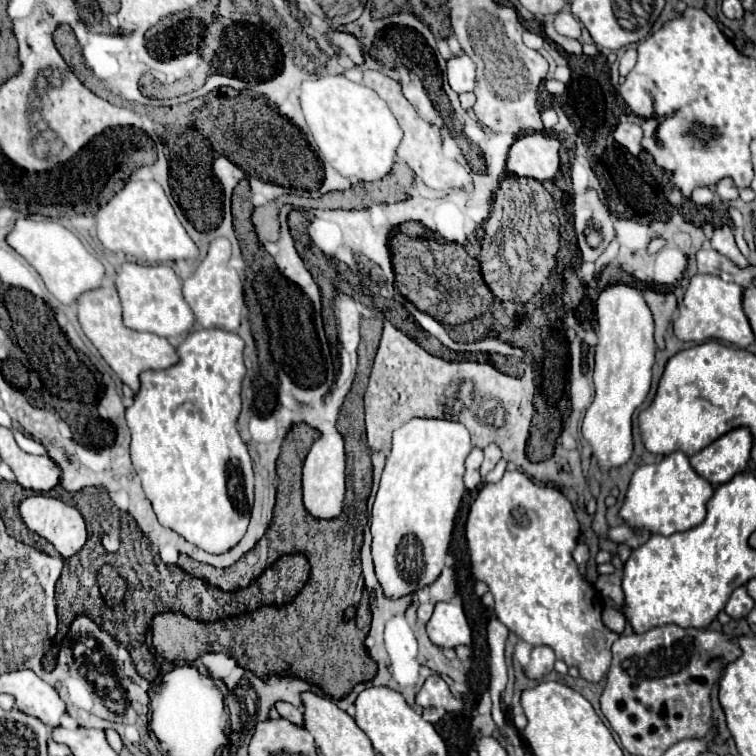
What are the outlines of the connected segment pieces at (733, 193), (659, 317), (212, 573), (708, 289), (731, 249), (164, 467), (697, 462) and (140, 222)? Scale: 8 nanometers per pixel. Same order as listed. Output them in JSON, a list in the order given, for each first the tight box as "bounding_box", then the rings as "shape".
[{"bounding_box":[717,179,739,201],"shape":[[[721,179],[717,183],[717,195],[723,199],[723,201],[733,201],[739,197],[739,189],[737,185],[733,183],[733,179]]]},{"bounding_box":[645,287,677,349],"shape":[[[653,287],[645,289],[645,301],[651,307],[653,319],[655,319],[655,343],[659,349],[663,349],[663,335],[667,331],[667,325],[671,323],[675,309],[677,309],[677,297],[675,293],[661,293]]]},{"bounding_box":[177,541,269,591],"shape":[[[259,541],[251,551],[247,551],[247,555],[243,555],[243,559],[239,559],[239,563],[225,569],[217,569],[207,563],[197,563],[187,555],[179,555],[177,565],[183,571],[205,579],[215,587],[221,587],[223,591],[235,591],[237,587],[247,587],[255,577],[259,577],[269,565],[269,561],[267,553],[263,553],[263,543]]]},{"bounding_box":[673,275,755,347],"shape":[[[695,275],[687,287],[687,293],[679,305],[679,315],[673,321],[673,333],[681,341],[707,341],[721,339],[737,347],[747,347],[755,341],[749,321],[741,307],[741,285],[727,283],[713,275]]]},{"bounding_box":[711,225,747,267],"shape":[[[723,225],[723,227],[715,227],[713,237],[711,237],[711,247],[717,249],[719,253],[727,255],[727,257],[729,257],[731,261],[735,261],[737,265],[741,265],[741,267],[747,265],[745,257],[741,255],[741,251],[739,251],[737,245],[735,245],[733,229],[731,229],[731,227],[727,227],[727,225]]]},{"bounding_box":[127,329,253,553],"shape":[[[199,329],[187,333],[175,347],[179,361],[169,369],[143,371],[141,387],[135,393],[133,405],[127,407],[127,425],[133,435],[131,461],[159,523],[209,553],[225,553],[239,543],[253,507],[251,459],[247,445],[235,429],[241,411],[241,379],[245,375],[243,347],[243,339],[231,331]]]},{"bounding_box":[691,427,751,487],"shape":[[[737,427],[735,431],[729,431],[693,455],[691,465],[713,487],[719,487],[723,483],[729,483],[747,467],[751,459],[751,447],[751,431],[747,431],[747,427]]]},{"bounding_box":[95,181,199,265],"shape":[[[127,181],[125,187],[97,211],[95,219],[99,241],[109,251],[123,251],[139,263],[153,265],[177,259],[195,261],[199,255],[195,243],[179,223],[167,195],[163,193],[163,187],[155,181]]]}]

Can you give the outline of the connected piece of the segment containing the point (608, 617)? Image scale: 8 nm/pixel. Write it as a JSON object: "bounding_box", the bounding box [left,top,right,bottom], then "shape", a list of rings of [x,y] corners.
{"bounding_box":[603,607,625,631],"shape":[[[605,607],[603,609],[603,623],[611,629],[611,631],[623,631],[625,627],[625,617],[619,609],[613,609],[613,607]]]}

